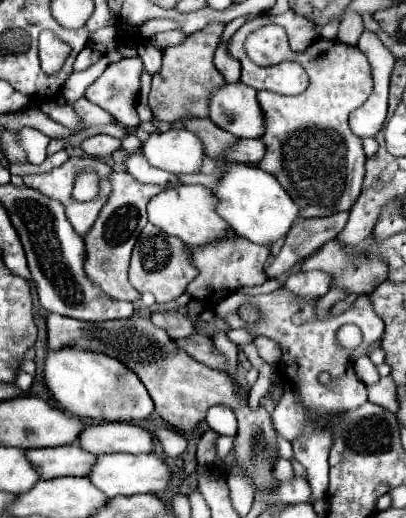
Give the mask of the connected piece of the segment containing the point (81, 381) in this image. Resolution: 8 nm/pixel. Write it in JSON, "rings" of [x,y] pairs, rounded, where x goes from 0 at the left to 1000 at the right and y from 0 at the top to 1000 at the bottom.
{"rings":[[[153,672],[118,680],[108,691],[108,741],[138,784],[192,807],[232,815],[325,815],[355,811],[379,795],[379,780],[345,730],[296,695],[192,672]]]}

